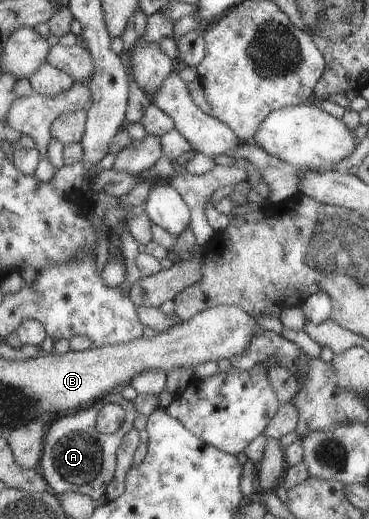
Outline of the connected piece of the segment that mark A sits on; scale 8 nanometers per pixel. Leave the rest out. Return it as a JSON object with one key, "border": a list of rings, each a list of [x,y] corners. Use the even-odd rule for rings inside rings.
{"border":[[[108,393],[94,403],[79,408],[71,415],[52,419],[39,467],[50,485],[50,490],[56,495],[66,492],[81,493],[93,497],[96,501],[106,496],[109,483],[116,477],[117,457],[120,446],[123,445],[123,437],[135,427],[138,414],[132,400],[124,399],[121,394]],[[110,402],[116,402],[125,407],[127,418],[124,427],[116,433],[103,434],[97,428],[98,416],[101,409]]]}

